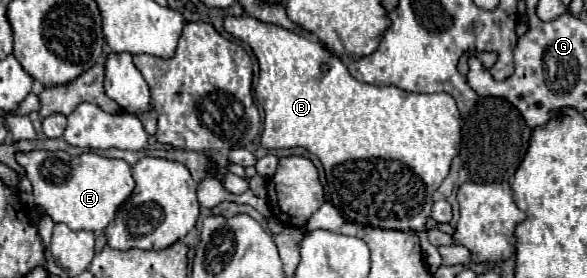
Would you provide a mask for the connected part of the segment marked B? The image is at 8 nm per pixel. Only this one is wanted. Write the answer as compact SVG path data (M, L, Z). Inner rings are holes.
M226 16L224 18L224 28L226 32L230 32L232 36L240 38L242 42L246 42L256 60L258 60L258 66L260 66L260 74L258 74L258 84L254 88L254 96L256 96L256 102L260 104L260 108L264 110L264 132L262 132L262 148L266 150L274 150L274 148L296 148L296 146L302 146L306 148L308 152L316 154L326 170L326 180L328 184L334 188L334 194L332 194L332 204L344 214L346 220L350 222L356 222L356 224L362 224L362 226L376 226L376 228L392 228L392 230L414 230L418 234L422 234L422 248L426 250L428 258L436 258L438 252L434 246L426 244L426 218L430 216L430 208L432 208L432 194L434 190L442 184L442 180L446 178L448 170L450 170L450 162L452 158L456 156L458 152L458 144L460 144L460 112L456 108L456 102L450 94L446 92L440 92L440 94L412 94L412 92L404 92L396 86L370 86L370 84L364 84L364 82L358 82L354 76L350 76L348 68L344 66L344 62L336 56L332 56L318 40L312 40L312 38L304 38L304 36L298 36L282 26L276 26L276 24L264 24L264 22L258 22L256 18L250 18L250 16ZM322 62L328 62L330 70L326 74L320 72L320 66Z

